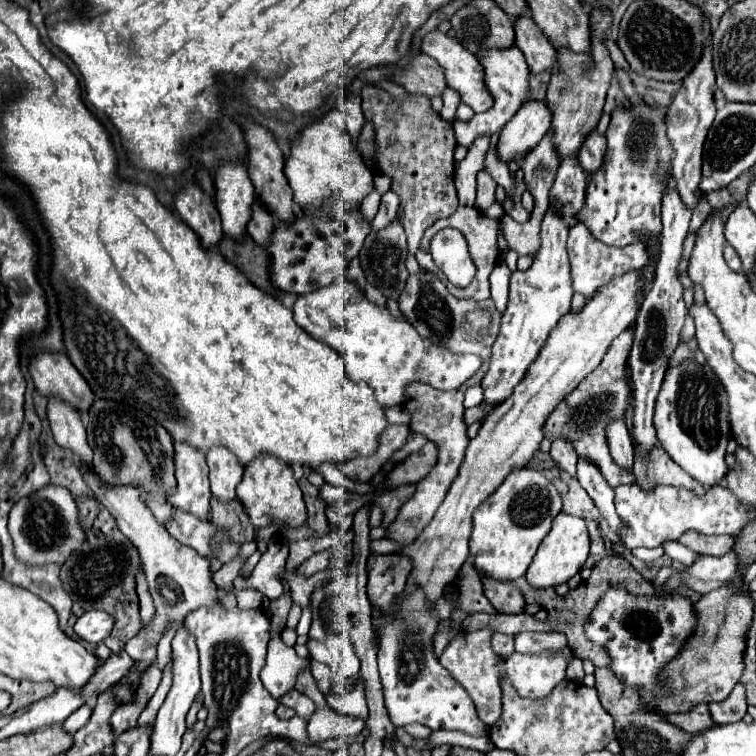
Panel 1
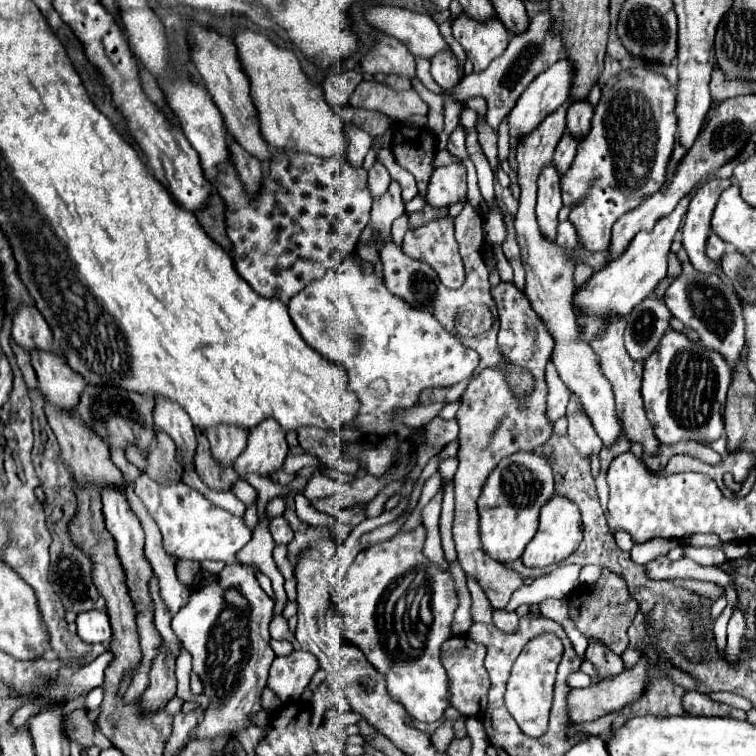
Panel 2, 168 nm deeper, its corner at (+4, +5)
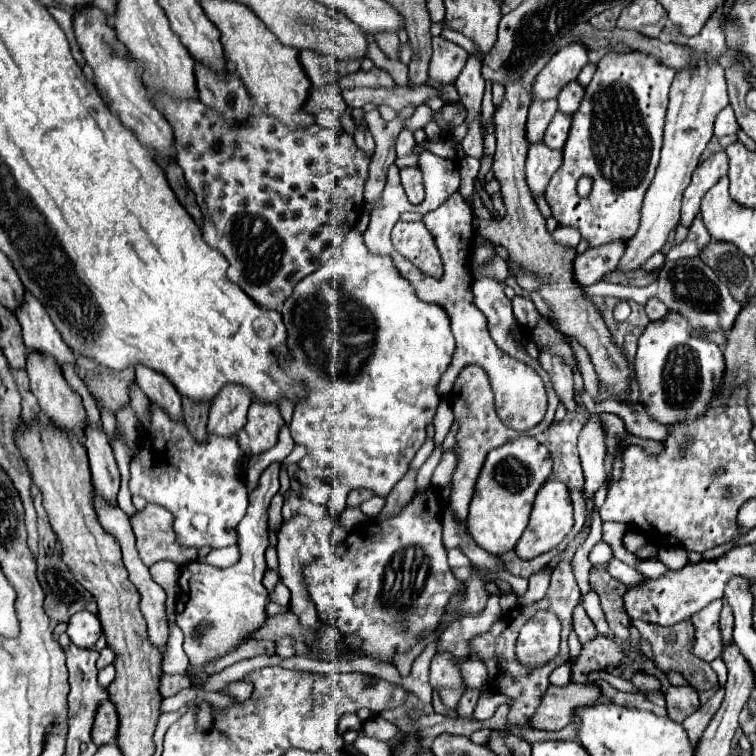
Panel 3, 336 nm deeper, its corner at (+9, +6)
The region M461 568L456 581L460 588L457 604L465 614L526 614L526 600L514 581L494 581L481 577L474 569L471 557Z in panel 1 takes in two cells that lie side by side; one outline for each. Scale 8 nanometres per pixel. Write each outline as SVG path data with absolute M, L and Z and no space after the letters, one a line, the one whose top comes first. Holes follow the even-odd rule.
M471 557L463 563L461 568L456 581L459 584L458 588L460 588L460 598L457 603L460 609L469 616L481 612L489 615L497 614L497 610L485 597L482 577L474 569Z
M482 577L482 583L485 597L498 613L526 614L526 600L514 581L494 581L492 578Z

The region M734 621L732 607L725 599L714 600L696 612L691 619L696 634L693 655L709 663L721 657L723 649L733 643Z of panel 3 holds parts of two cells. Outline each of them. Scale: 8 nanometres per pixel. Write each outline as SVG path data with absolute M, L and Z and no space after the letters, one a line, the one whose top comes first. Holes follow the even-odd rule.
M723 599L714 600L692 616L691 622L693 622L696 634L693 655L697 659L712 663L716 657L721 657L723 644L719 629L719 618L722 607Z
M723 599L723 607L719 618L719 629L723 649L726 649L728 645L733 643L734 621L735 618L733 615L732 607L728 605L728 601Z

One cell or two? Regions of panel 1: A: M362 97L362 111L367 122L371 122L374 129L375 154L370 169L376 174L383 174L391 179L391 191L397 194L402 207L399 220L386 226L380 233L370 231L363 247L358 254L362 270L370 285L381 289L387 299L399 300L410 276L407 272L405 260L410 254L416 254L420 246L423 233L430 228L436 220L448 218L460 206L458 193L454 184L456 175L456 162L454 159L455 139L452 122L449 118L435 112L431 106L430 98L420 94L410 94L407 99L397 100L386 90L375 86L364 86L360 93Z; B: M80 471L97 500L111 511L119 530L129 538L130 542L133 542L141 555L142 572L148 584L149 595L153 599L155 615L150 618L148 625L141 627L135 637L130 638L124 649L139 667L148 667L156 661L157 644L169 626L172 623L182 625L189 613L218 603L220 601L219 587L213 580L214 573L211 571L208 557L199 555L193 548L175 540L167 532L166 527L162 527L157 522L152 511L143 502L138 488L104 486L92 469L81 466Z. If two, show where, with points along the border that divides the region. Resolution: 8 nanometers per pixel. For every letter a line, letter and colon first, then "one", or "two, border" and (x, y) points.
A: two, border (399, 220), (400, 226), (404, 231), (407, 250), (410, 253)
B: one

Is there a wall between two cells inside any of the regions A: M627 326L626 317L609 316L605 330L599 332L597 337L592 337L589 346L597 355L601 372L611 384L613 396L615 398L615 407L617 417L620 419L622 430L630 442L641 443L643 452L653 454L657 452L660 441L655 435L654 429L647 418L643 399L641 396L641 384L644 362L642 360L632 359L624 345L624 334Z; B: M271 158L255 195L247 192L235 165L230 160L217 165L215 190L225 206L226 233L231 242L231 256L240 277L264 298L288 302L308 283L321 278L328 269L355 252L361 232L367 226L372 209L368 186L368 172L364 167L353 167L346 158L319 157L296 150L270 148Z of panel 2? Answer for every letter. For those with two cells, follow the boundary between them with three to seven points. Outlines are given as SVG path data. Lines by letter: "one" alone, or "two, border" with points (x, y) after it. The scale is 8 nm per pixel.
A: one
B: one

